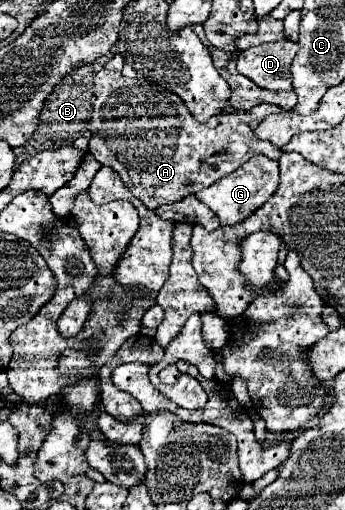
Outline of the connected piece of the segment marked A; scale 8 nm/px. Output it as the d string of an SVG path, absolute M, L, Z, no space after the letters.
M115 54L103 70L95 76L95 88L113 88L113 98L99 104L99 108L93 112L93 118L89 120L87 130L91 132L91 144L89 152L95 156L95 160L103 166L111 166L127 190L139 198L147 210L155 212L159 206L167 202L179 202L179 198L185 198L191 192L199 192L219 178L231 174L241 164L245 164L249 158L257 154L265 154L273 160L277 160L283 151L271 142L261 140L255 136L255 132L241 122L239 114L217 114L209 122L199 124L193 120L193 116L187 112L183 100L163 88L155 88L155 84L145 80L131 80L121 74L123 58L121 54Z

